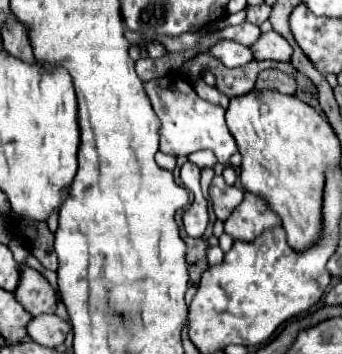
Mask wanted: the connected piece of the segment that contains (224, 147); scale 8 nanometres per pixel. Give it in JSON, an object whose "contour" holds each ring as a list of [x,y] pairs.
{"contour":[[[169,74],[165,78],[145,82],[145,90],[161,122],[159,150],[171,156],[185,156],[197,150],[211,150],[219,164],[227,164],[229,158],[237,152],[237,144],[225,124],[225,108],[199,98],[187,80],[175,76],[179,74]]]}

